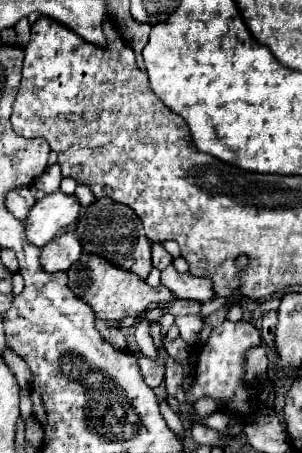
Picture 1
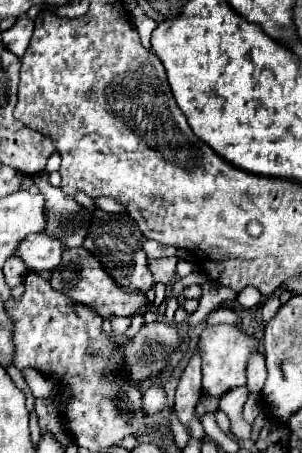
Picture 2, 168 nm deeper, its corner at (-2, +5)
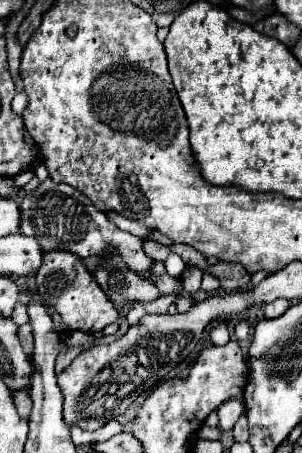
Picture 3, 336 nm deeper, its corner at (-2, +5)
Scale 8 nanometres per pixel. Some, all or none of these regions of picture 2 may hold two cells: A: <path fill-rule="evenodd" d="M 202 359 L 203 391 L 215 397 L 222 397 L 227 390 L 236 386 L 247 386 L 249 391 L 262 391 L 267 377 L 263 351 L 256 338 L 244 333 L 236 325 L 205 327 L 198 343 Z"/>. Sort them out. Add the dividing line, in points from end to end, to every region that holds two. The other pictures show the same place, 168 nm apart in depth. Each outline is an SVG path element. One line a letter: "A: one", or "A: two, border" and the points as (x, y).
A: two, border (261, 349), (247, 362), (247, 385)

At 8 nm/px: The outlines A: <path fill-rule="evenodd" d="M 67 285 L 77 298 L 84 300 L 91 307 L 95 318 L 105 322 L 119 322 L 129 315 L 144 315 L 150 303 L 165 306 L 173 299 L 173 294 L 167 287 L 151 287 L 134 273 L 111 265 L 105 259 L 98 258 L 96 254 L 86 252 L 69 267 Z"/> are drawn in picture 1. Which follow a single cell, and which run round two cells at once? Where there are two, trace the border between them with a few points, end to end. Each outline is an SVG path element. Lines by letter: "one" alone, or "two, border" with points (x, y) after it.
A: one

